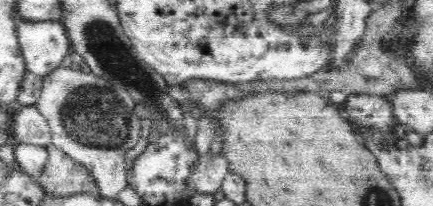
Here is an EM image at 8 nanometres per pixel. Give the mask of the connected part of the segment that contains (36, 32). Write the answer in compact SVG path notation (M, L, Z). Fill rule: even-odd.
M21 16L18 20L18 38L28 72L43 78L58 69L63 57L72 50L70 35L61 21L57 20L27 19Z

